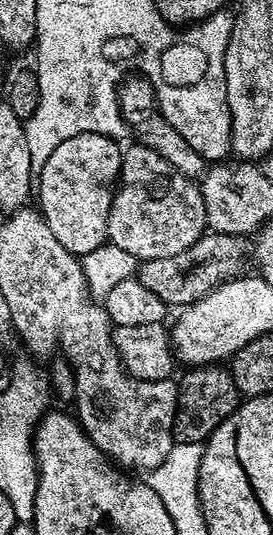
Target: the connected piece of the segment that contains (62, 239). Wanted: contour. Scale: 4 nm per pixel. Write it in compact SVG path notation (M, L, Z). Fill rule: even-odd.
M80 134L79 136L71 136L71 140L63 140L63 144L52 147L46 156L46 162L39 166L39 174L41 170L41 206L39 205L39 213L45 219L46 224L51 228L51 232L55 236L55 240L59 240L59 244L63 244L63 248L67 248L72 254L82 256L91 252L95 248L99 248L107 238L107 220L109 219L109 209L113 203L113 191L115 183L118 181L121 173L121 156L122 147L117 147L118 143L112 138L103 136L102 134Z

